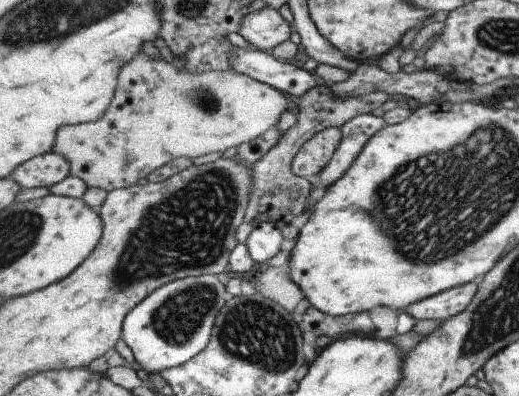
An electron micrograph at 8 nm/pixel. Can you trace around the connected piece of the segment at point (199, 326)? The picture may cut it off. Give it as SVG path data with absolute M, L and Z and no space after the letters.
M216 275L188 277L172 281L154 291L138 309L126 316L123 340L134 353L137 367L147 373L162 373L166 369L186 365L200 355L212 341L214 324L230 295Z

